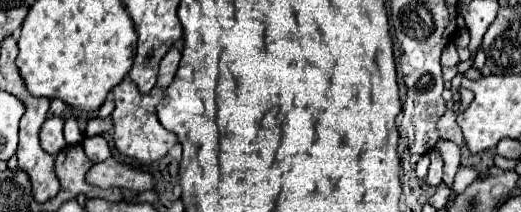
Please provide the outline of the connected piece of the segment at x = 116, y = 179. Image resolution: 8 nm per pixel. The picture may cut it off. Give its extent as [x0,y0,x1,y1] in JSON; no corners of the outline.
[86,158,154,192]

